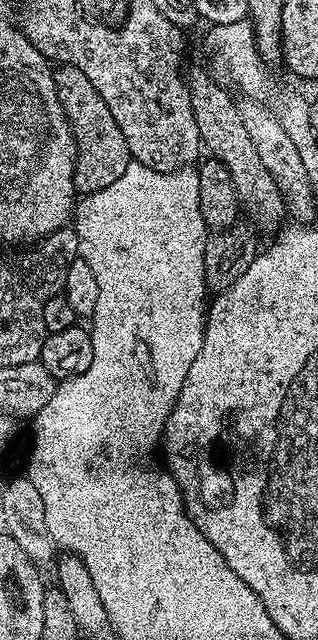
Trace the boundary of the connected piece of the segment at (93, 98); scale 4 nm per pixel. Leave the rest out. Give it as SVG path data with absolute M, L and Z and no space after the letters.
M63 63L55 66L53 73L56 97L68 117L78 150L78 160L74 166L74 190L79 196L83 196L108 189L112 181L124 177L124 169L128 169L132 162L128 141L124 141L124 133L120 133L116 117L112 117L108 105L104 105L104 97L96 93L92 81L88 81L88 77L84 77L84 73L76 69L76 65Z

